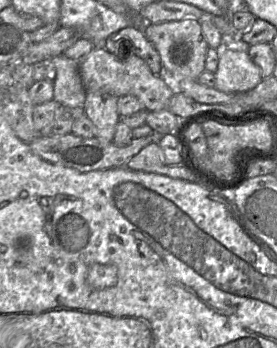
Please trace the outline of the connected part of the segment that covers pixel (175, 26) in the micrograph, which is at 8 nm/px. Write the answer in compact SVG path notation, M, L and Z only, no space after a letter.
M185 18L156 24L145 23L143 33L160 56L164 70L162 75L170 78L174 86L177 80L196 80L205 71L206 53L209 47L198 20Z

